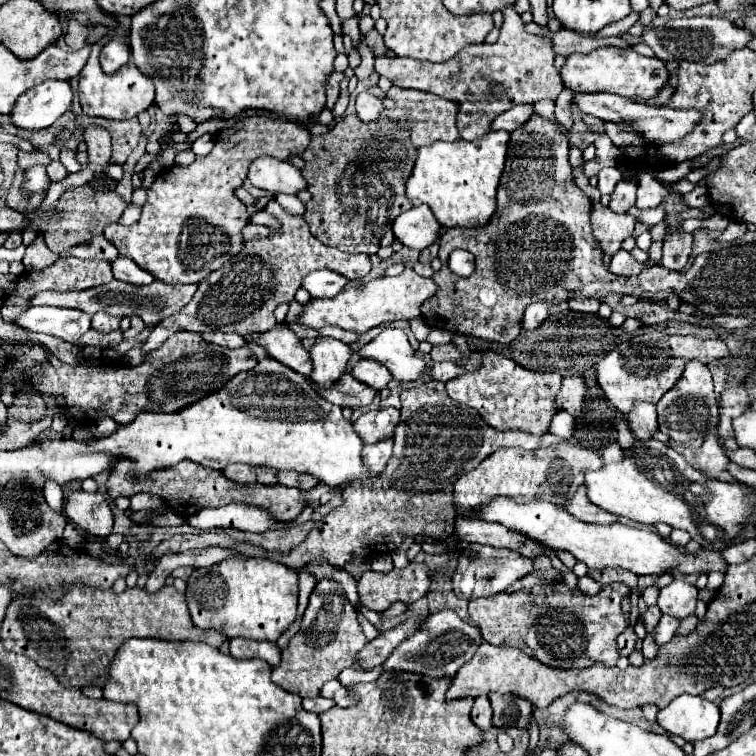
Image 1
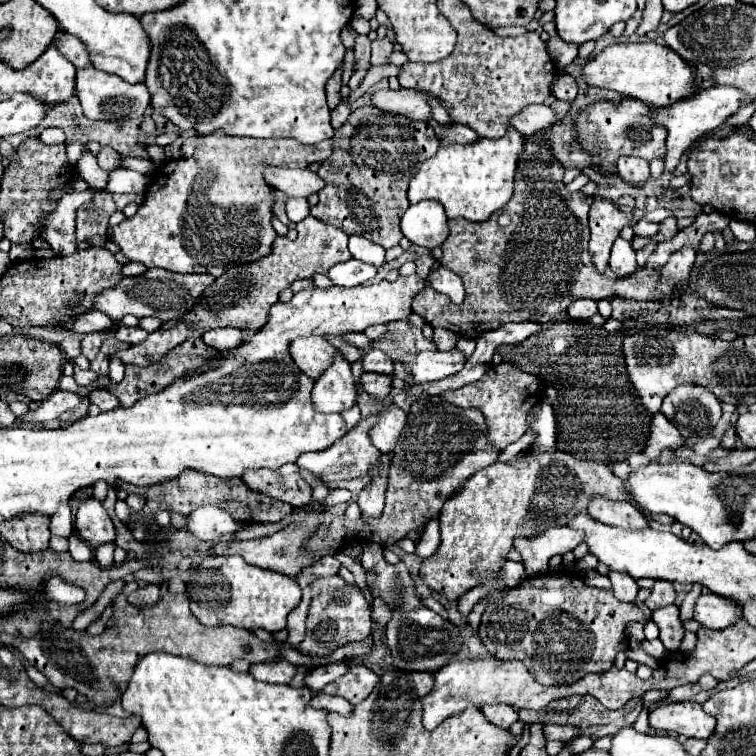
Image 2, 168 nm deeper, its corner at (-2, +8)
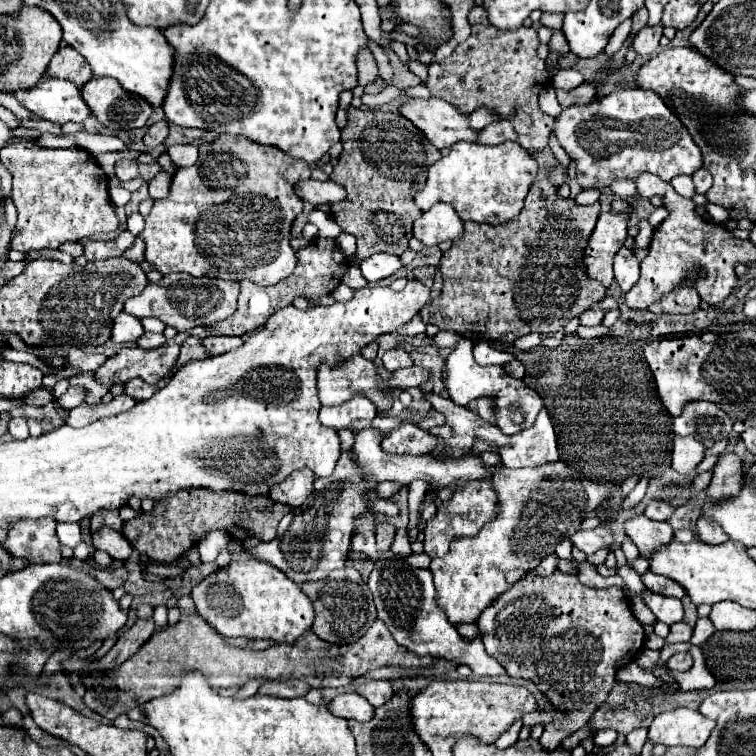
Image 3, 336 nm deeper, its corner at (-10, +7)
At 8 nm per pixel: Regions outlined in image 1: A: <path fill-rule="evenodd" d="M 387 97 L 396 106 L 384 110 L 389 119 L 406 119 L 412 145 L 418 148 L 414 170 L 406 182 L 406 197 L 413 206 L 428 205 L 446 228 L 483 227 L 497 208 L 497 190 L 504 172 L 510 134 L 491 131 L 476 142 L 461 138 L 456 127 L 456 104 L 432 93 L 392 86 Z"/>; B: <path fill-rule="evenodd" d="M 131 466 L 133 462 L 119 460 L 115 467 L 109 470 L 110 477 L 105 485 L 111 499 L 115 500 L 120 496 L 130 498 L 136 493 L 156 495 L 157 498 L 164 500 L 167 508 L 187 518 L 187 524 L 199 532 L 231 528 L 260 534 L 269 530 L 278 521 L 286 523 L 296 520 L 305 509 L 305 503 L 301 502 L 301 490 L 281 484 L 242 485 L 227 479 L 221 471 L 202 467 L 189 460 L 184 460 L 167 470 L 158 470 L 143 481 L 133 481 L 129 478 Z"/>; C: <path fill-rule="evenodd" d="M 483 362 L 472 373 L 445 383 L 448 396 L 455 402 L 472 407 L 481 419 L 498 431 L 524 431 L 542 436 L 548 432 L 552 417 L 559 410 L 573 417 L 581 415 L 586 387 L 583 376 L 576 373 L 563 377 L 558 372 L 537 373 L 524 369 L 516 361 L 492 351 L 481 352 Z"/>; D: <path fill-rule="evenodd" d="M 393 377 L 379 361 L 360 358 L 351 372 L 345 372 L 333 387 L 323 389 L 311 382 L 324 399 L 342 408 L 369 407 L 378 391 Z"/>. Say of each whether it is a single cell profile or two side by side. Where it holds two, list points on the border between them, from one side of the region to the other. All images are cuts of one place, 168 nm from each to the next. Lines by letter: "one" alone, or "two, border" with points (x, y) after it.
A: two, border (460, 137), (458, 140), (435, 141), (432, 144), (418, 148)
B: two, border (187, 518), (205, 507), (240, 503), (264, 509), (277, 521)
C: two, border (563, 377), (556, 395), (556, 406), (559, 409)
D: two, border (350, 374), (364, 382), (377, 391)

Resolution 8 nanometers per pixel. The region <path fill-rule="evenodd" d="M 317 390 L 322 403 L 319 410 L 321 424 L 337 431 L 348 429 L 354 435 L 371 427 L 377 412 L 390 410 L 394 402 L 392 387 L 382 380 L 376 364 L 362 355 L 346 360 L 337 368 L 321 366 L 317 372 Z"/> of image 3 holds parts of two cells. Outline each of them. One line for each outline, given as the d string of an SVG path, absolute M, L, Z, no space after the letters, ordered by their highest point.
M362 355L354 356L350 360L343 362L337 368L321 366L317 372L317 390L322 406L338 406L345 404L354 396L366 396L376 406L377 412L384 412L392 408L392 387L382 380L378 374L378 368L373 361L363 358Z
M361 395L354 396L345 404L332 407L322 406L319 410L319 420L324 427L337 431L348 429L354 435L371 427L376 415L377 410L374 403Z

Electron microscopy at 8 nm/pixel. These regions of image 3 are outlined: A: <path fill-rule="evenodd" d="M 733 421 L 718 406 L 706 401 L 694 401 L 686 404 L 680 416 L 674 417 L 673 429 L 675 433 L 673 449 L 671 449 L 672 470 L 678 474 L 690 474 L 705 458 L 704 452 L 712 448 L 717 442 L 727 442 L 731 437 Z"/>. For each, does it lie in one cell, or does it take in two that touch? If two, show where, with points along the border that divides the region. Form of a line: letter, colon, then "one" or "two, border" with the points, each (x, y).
A: two, border (675, 435), (692, 436), (706, 448)

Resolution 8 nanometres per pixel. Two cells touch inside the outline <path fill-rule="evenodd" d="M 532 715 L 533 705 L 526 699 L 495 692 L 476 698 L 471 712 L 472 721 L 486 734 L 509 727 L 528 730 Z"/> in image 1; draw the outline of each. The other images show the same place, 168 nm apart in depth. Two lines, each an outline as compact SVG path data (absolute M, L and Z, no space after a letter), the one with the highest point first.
M492 692L489 700L493 710L494 731L506 730L509 727L527 729L532 721L533 705L515 695L500 695Z
M481 696L476 698L471 712L472 721L483 733L490 734L488 731L494 731L493 710L489 700L489 696Z

